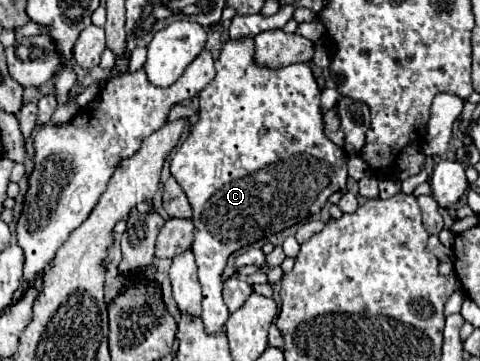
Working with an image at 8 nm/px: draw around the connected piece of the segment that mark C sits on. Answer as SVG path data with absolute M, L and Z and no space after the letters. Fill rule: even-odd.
M243 38L241 42L229 40L223 44L221 56L215 62L217 74L199 94L199 122L189 130L189 136L171 160L171 174L181 184L193 208L193 254L203 288L201 320L207 334L219 334L229 318L221 298L221 272L229 254L317 214L327 198L333 192L339 192L347 182L345 152L323 132L323 114L319 110L321 90L311 68L307 64L291 64L279 70L263 68L253 62L253 50L253 38Z

